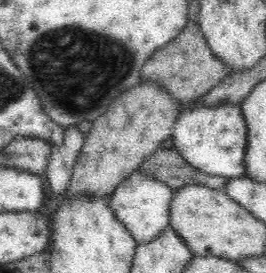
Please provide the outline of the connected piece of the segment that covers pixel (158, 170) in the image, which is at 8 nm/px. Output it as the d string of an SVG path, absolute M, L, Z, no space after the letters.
M159 147L139 164L137 171L163 182L174 191L191 184L199 184L209 189L221 189L228 182L225 178L195 170L173 148Z

